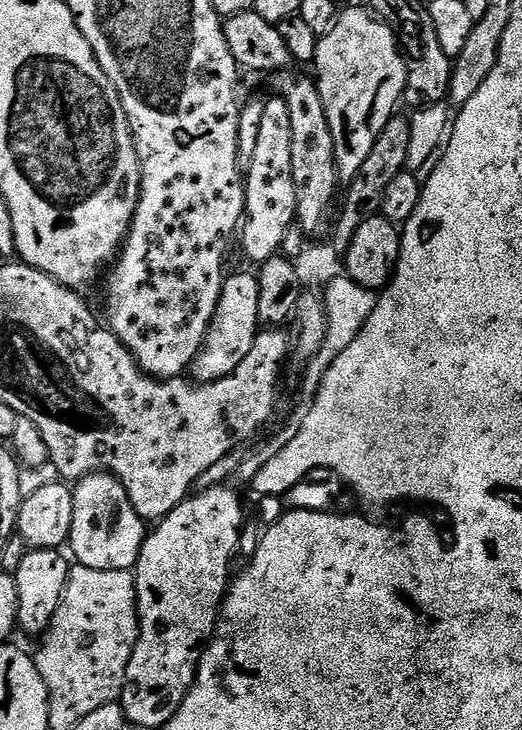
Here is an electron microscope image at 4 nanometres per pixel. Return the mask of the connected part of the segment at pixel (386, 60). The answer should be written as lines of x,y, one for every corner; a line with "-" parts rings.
345,7
336,20
334,30
320,37
316,47
315,68
316,88
326,110
328,129
330,134
334,134
336,168
340,172
341,181
350,182
358,174
358,170
362,170
362,162
366,162
370,150
374,150
374,142
378,142
378,134
382,134
386,122
397,115
396,103
401,103
408,86
408,65
388,24
371,11
363,12
360,8

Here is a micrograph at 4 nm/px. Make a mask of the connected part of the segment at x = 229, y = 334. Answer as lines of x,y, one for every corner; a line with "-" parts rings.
236,272
225,279
222,294
218,298
218,306
214,310
214,318
208,324
206,338
202,342
200,352
194,358
190,369
193,381
209,384
215,380
226,378
242,366
242,358
250,354
256,341
257,332
262,325
258,318
258,275
252,272

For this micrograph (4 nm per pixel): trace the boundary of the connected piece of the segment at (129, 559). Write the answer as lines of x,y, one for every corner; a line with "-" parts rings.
95,472
75,485
74,522
70,537
75,563
90,570
132,570
144,545
146,522
136,513
122,482
107,472

